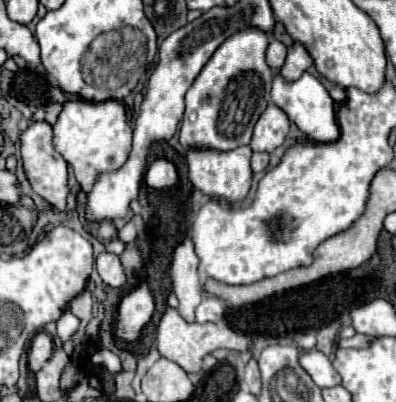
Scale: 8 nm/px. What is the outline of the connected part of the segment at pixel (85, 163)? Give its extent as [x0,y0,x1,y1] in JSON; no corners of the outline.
[53,100,131,192]

